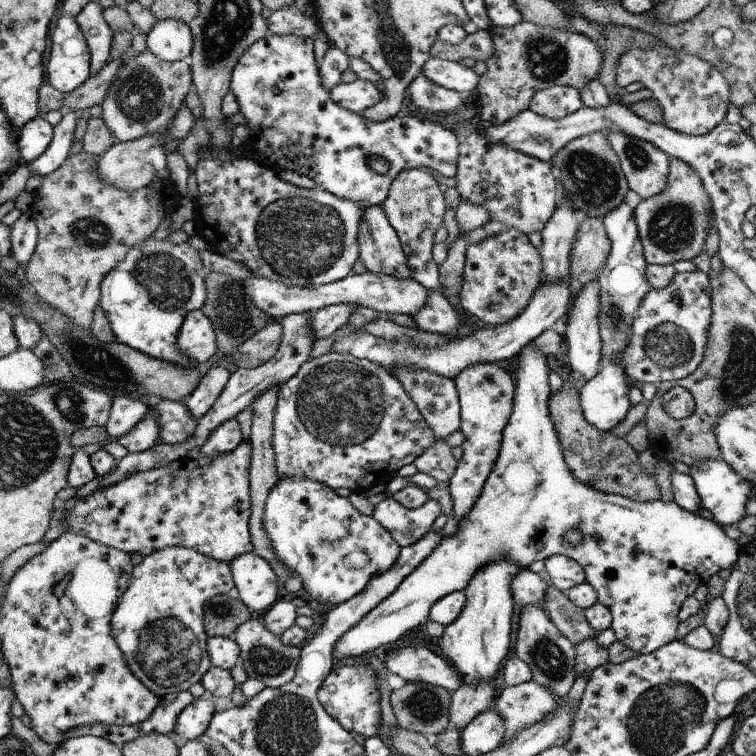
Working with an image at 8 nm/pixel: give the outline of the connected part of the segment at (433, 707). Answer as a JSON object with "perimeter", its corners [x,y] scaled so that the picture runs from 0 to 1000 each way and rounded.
{"perimeter":[[[537,902],[529,911],[517,915],[516,926],[521,946],[524,947],[525,960],[558,971],[579,972],[595,960],[593,952],[593,939],[595,939],[598,915],[561,902]]]}

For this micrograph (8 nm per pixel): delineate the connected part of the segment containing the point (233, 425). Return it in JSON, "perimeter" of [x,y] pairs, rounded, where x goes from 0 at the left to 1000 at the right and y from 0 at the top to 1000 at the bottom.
{"perimeter":[[[304,553],[294,561],[288,561],[278,571],[272,585],[266,590],[267,603],[288,603],[302,601],[312,594],[321,583],[317,561],[312,553]]]}

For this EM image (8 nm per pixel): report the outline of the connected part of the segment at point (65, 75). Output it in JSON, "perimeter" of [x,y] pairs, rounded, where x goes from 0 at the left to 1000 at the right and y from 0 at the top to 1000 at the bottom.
{"perimeter":[[[82,19],[74,26],[70,49],[67,50],[66,77],[62,78],[63,89],[62,108],[83,126],[95,122],[107,111],[111,111],[122,97],[122,67],[118,65],[116,52],[107,38],[106,30],[98,21],[85,21]]]}

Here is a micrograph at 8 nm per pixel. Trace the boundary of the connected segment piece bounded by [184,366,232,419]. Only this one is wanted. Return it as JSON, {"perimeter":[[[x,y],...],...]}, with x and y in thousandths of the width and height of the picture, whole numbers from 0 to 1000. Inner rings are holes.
{"perimeter":[[[292,484],[276,485],[267,499],[266,508],[243,530],[257,553],[267,553],[280,540],[280,534],[294,521],[306,495],[302,488]]]}

